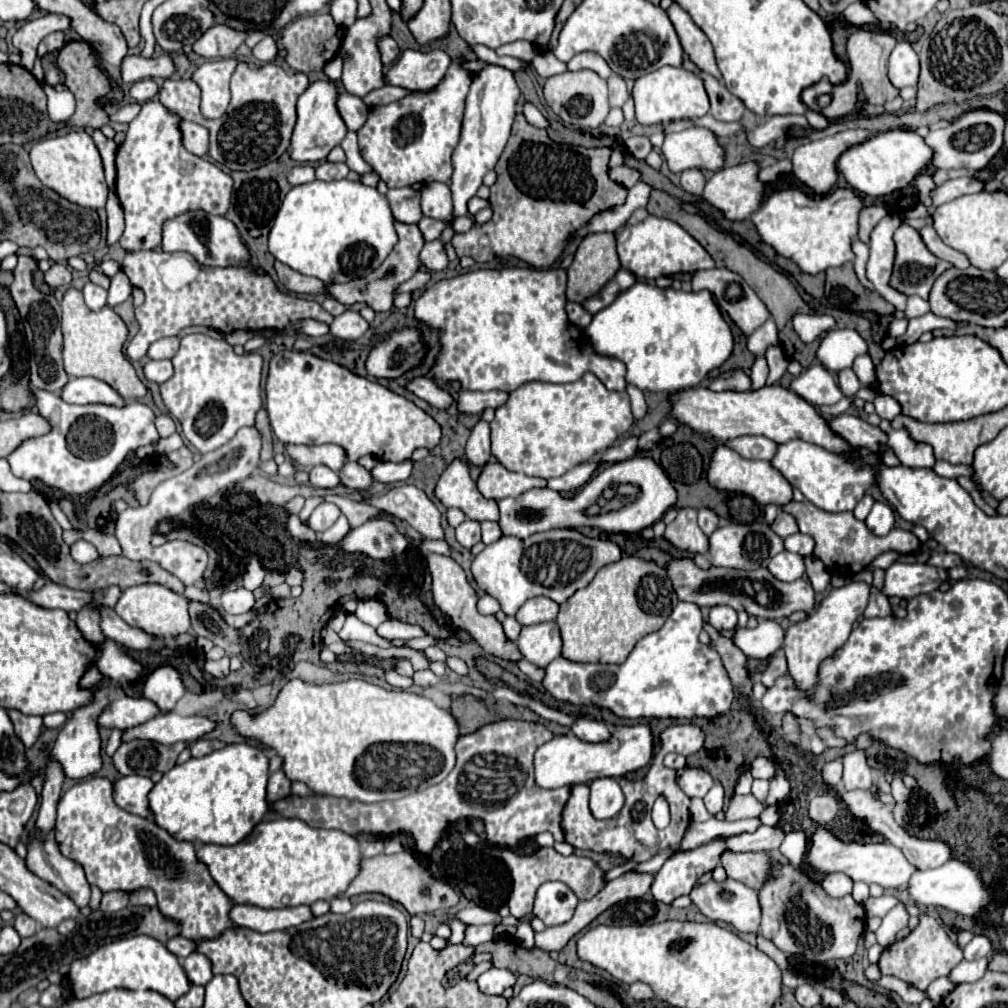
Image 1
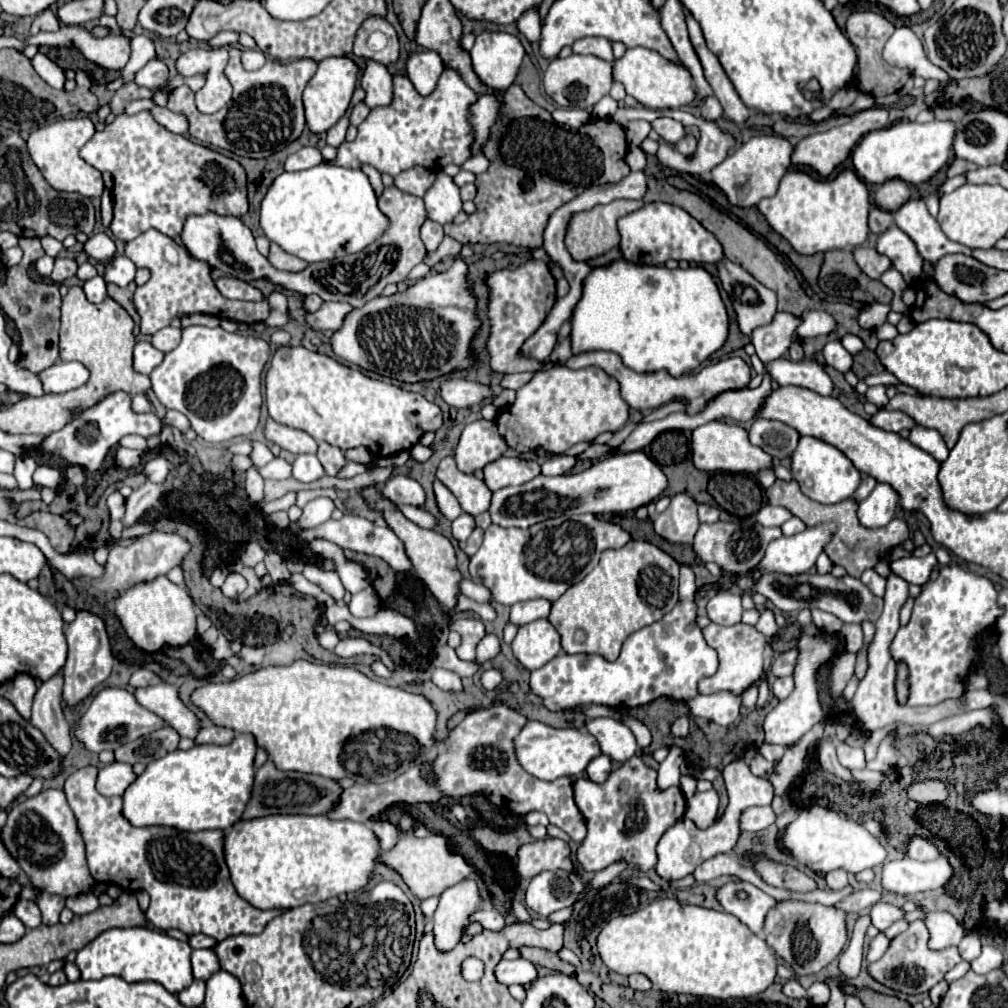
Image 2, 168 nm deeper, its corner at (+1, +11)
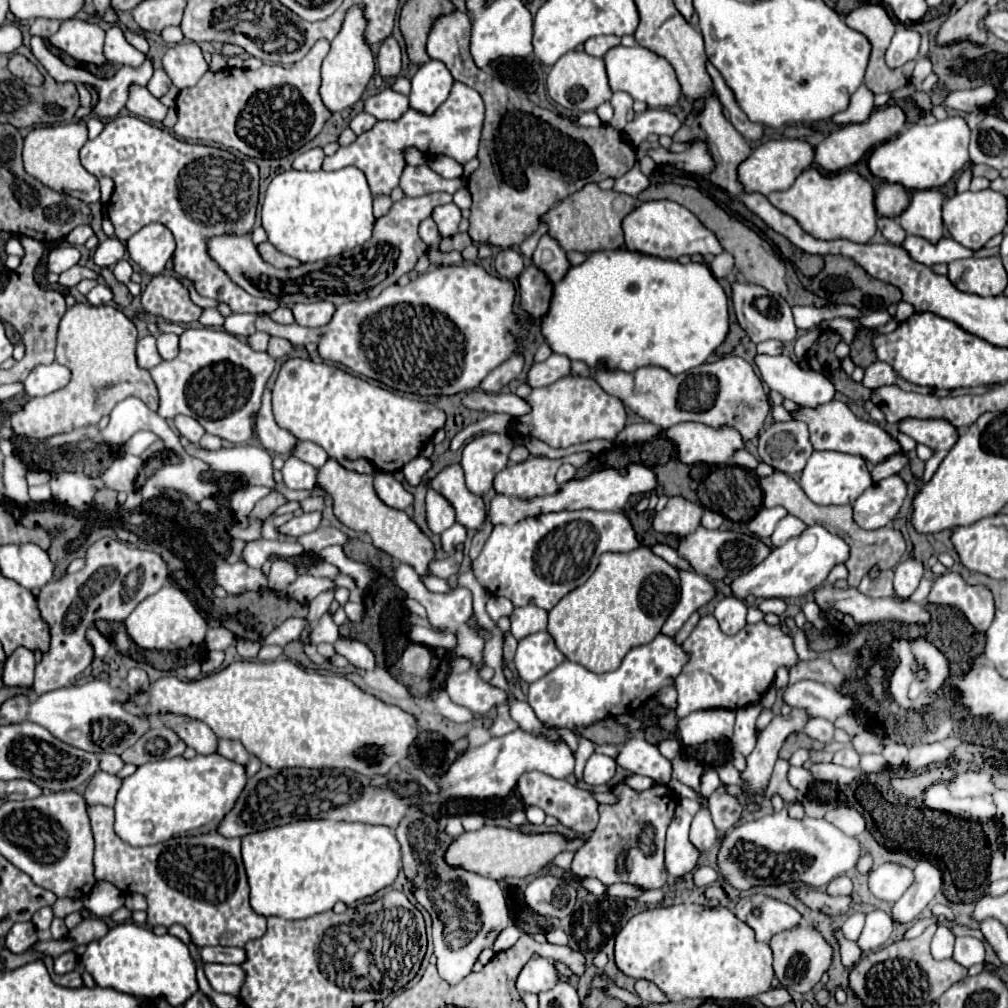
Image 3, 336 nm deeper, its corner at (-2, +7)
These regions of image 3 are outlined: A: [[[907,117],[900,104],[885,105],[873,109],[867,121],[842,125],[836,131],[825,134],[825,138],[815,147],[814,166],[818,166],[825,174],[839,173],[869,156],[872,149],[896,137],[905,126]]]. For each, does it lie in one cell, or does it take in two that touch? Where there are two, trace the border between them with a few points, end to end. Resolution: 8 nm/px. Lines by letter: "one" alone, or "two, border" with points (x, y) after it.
A: one

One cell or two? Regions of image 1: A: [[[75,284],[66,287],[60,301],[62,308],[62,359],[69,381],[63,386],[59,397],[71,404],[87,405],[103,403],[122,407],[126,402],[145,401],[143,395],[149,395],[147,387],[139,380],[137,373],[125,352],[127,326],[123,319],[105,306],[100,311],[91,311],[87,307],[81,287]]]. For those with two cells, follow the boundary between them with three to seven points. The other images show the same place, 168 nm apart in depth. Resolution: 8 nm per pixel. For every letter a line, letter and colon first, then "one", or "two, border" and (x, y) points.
A: two, border (70, 378), (72, 376), (86, 375), (103, 380), (126, 401)

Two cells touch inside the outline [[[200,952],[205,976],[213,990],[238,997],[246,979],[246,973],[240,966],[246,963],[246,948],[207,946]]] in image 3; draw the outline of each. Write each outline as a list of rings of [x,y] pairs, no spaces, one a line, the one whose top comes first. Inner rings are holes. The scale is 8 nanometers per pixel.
[[[207,946],[200,949],[203,964],[241,965],[246,963],[247,954],[244,947]]]
[[[212,963],[206,964],[203,970],[215,992],[239,996],[246,979],[246,973],[242,966]]]

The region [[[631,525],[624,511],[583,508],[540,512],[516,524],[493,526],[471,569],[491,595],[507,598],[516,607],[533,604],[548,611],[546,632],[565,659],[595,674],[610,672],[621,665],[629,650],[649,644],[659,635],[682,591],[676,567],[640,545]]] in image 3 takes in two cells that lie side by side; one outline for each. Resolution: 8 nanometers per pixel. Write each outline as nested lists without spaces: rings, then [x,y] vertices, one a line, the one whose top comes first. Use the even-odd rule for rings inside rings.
[[[583,508],[540,512],[516,524],[493,526],[471,569],[491,595],[507,598],[516,607],[533,604],[550,611],[565,594],[586,582],[601,555],[639,548],[631,525],[624,511]]]
[[[646,545],[627,553],[604,553],[600,556],[593,574],[581,586],[565,594],[558,604],[548,611],[549,632],[565,659],[576,662],[595,674],[610,672],[621,665],[629,650],[649,644],[659,635],[670,611],[679,603],[682,588],[676,567],[659,559]]]

